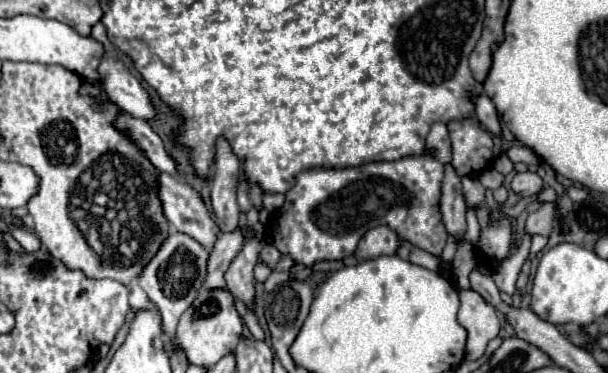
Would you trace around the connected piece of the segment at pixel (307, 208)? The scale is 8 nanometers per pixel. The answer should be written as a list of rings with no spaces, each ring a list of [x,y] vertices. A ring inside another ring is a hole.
[[[435,123],[427,135],[425,153],[403,157],[397,161],[379,161],[379,163],[365,163],[361,167],[347,167],[347,169],[309,169],[297,175],[293,189],[285,193],[285,203],[273,221],[269,231],[271,245],[281,253],[289,255],[295,263],[313,265],[317,261],[337,261],[345,259],[355,253],[359,239],[377,225],[387,225],[395,229],[401,239],[413,243],[415,247],[431,253],[441,255],[447,233],[441,223],[441,213],[437,201],[441,197],[441,183],[445,177],[445,165],[451,163],[451,141],[447,135],[445,123]]]

